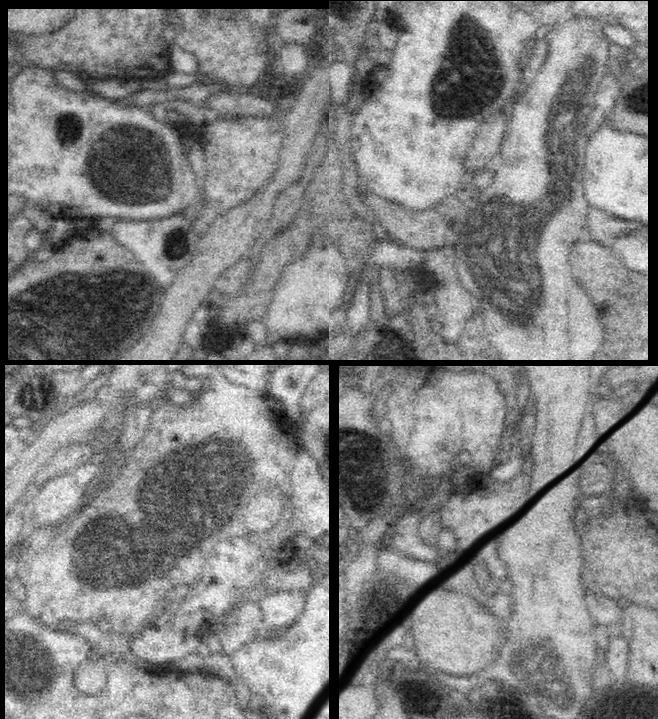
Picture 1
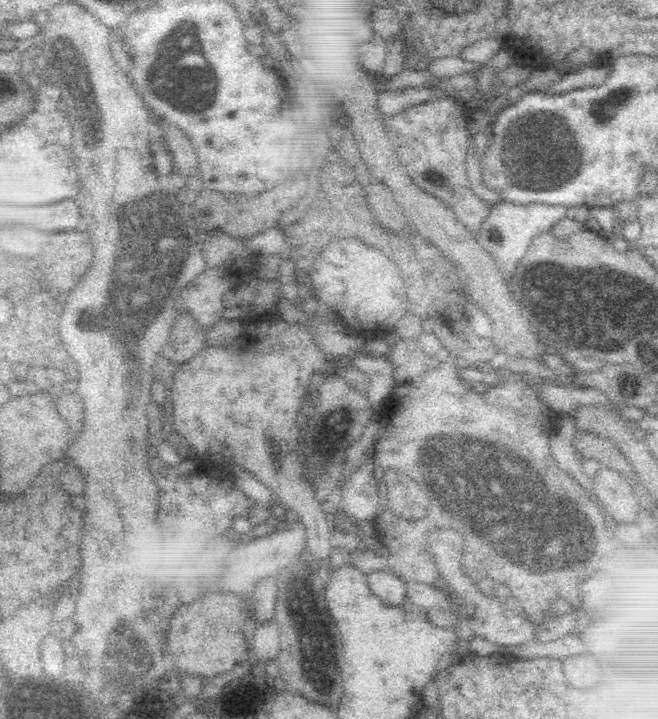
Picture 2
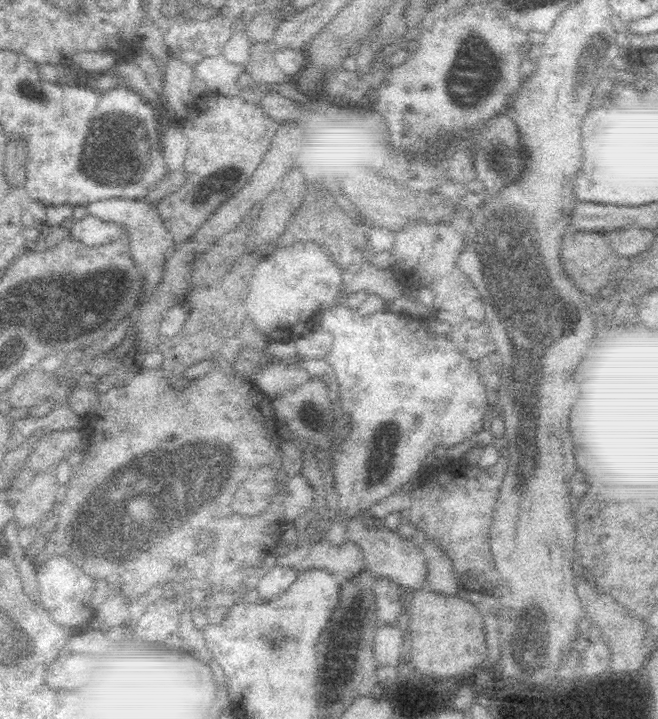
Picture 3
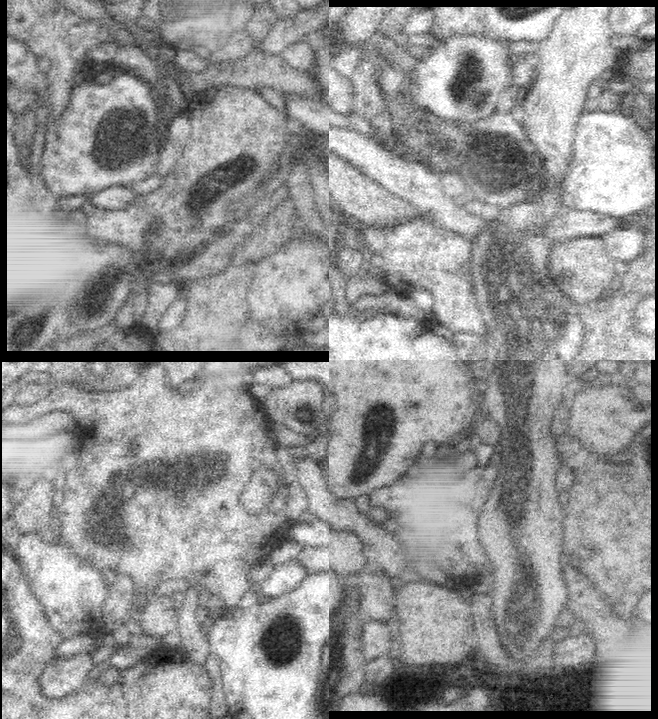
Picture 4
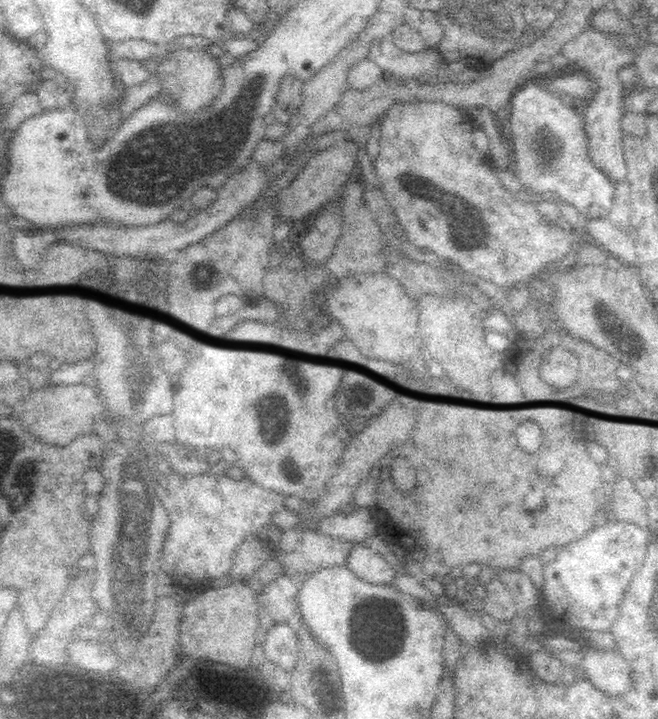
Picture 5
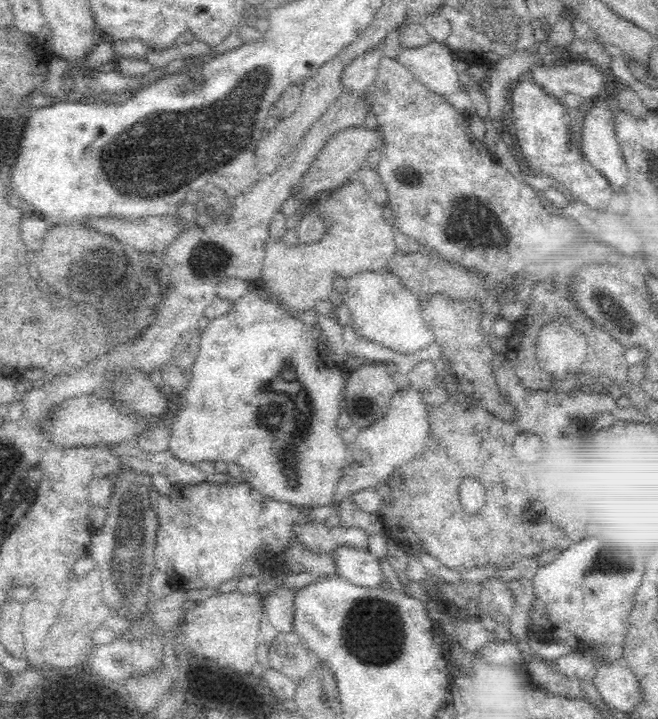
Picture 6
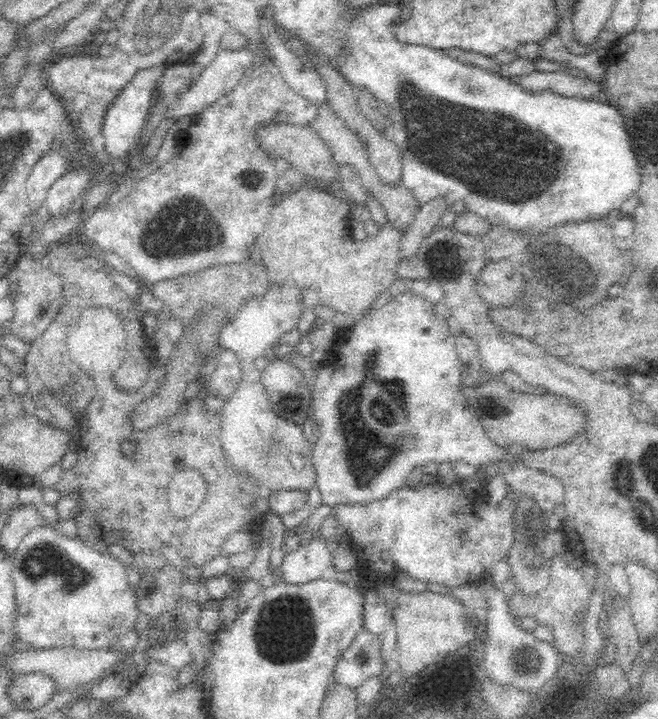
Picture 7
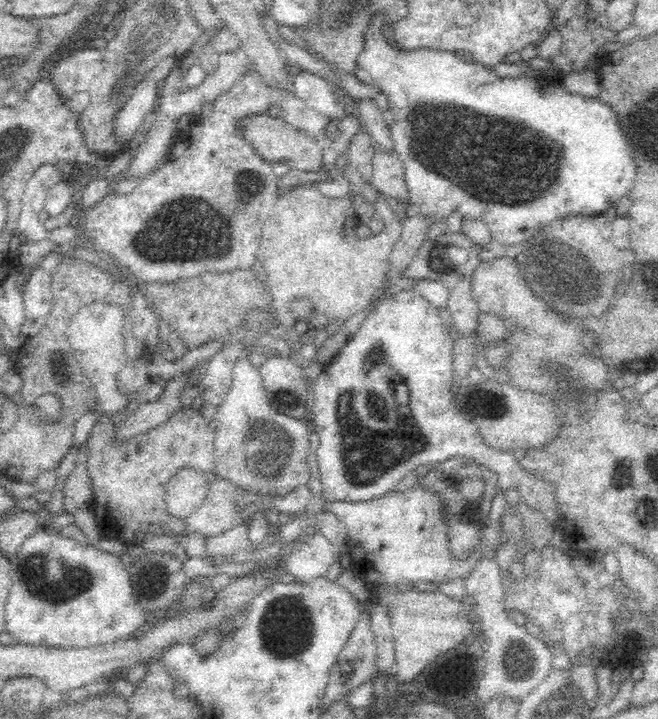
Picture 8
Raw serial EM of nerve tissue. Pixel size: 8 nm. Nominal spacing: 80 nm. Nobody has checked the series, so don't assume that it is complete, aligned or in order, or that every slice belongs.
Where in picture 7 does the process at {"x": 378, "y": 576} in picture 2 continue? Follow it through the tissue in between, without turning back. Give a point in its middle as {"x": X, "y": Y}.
{"x": 306, "y": 564}

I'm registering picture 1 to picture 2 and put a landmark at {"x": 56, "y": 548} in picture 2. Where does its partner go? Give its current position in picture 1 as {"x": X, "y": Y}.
{"x": 606, "y": 549}

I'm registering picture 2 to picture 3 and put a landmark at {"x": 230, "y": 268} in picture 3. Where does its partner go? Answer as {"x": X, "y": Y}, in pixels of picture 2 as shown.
{"x": 427, "y": 268}

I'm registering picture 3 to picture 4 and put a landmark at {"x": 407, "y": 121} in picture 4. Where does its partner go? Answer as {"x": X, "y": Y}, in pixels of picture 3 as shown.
{"x": 410, "y": 115}

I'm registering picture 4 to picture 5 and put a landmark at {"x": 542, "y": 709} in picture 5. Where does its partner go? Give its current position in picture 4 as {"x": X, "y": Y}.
{"x": 118, "y": 718}

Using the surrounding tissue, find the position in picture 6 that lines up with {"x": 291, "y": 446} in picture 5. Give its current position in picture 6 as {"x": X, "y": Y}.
{"x": 289, "y": 455}

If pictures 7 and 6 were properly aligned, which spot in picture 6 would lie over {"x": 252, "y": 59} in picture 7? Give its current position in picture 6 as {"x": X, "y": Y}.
{"x": 405, "y": 59}

